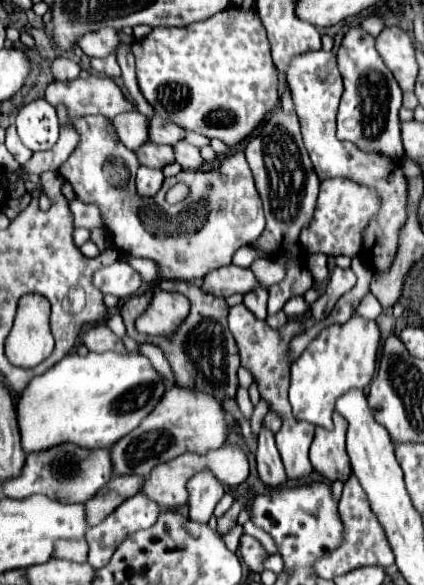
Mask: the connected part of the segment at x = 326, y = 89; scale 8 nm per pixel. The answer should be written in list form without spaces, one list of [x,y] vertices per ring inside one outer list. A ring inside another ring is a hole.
[[[311,50],[305,54],[297,54],[291,58],[285,70],[285,76],[301,122],[305,148],[311,156],[317,176],[321,180],[337,178],[337,176],[349,178],[353,182],[373,186],[381,194],[381,210],[377,218],[373,218],[373,222],[369,224],[369,230],[365,230],[365,250],[361,252],[361,258],[371,270],[389,268],[397,248],[397,230],[401,222],[405,222],[407,180],[401,172],[399,162],[389,162],[389,158],[377,158],[377,154],[361,154],[361,150],[357,150],[351,142],[339,142],[335,138],[335,114],[343,94],[343,82],[341,82],[341,74],[337,70],[337,60],[333,52]]]

